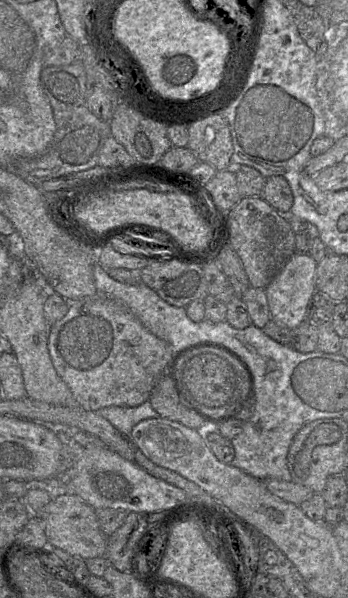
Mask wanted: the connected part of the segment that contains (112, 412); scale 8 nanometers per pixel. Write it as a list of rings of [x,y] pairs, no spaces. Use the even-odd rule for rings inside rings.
[[[149,401],[136,407],[110,406],[97,413],[108,420],[119,432],[126,435],[130,435],[132,428],[142,420],[159,417]]]

